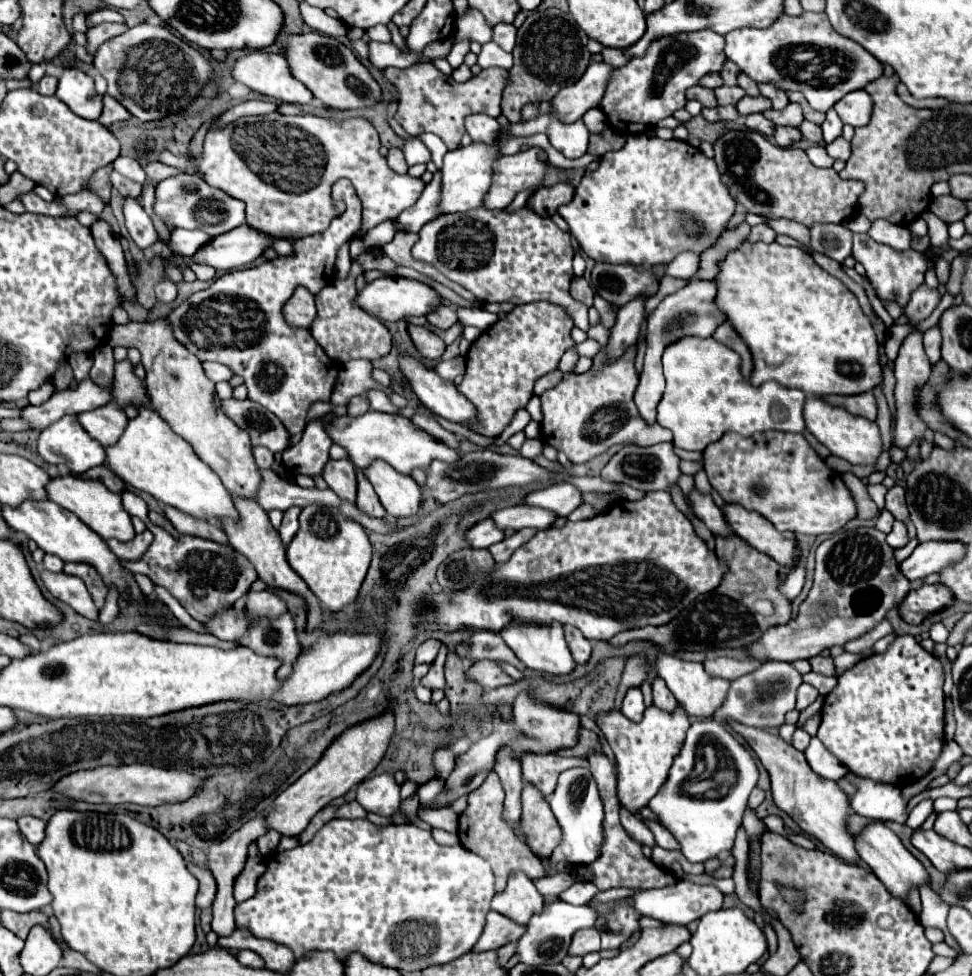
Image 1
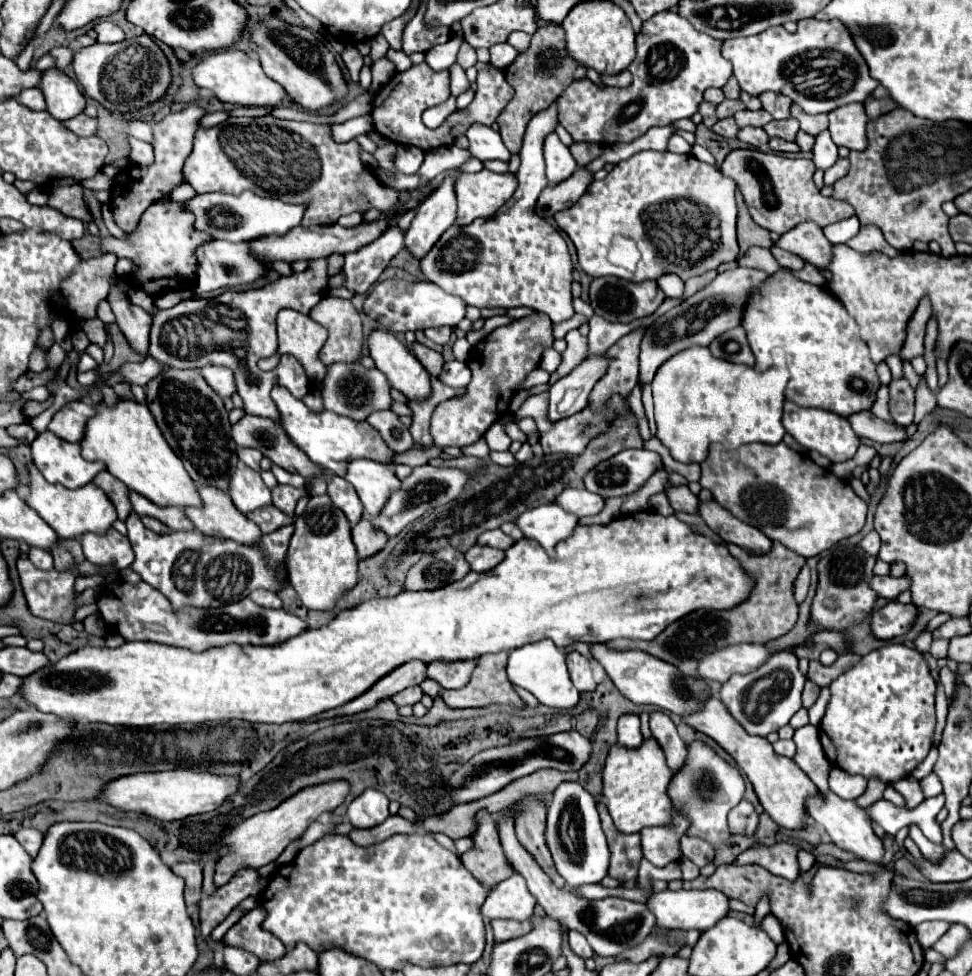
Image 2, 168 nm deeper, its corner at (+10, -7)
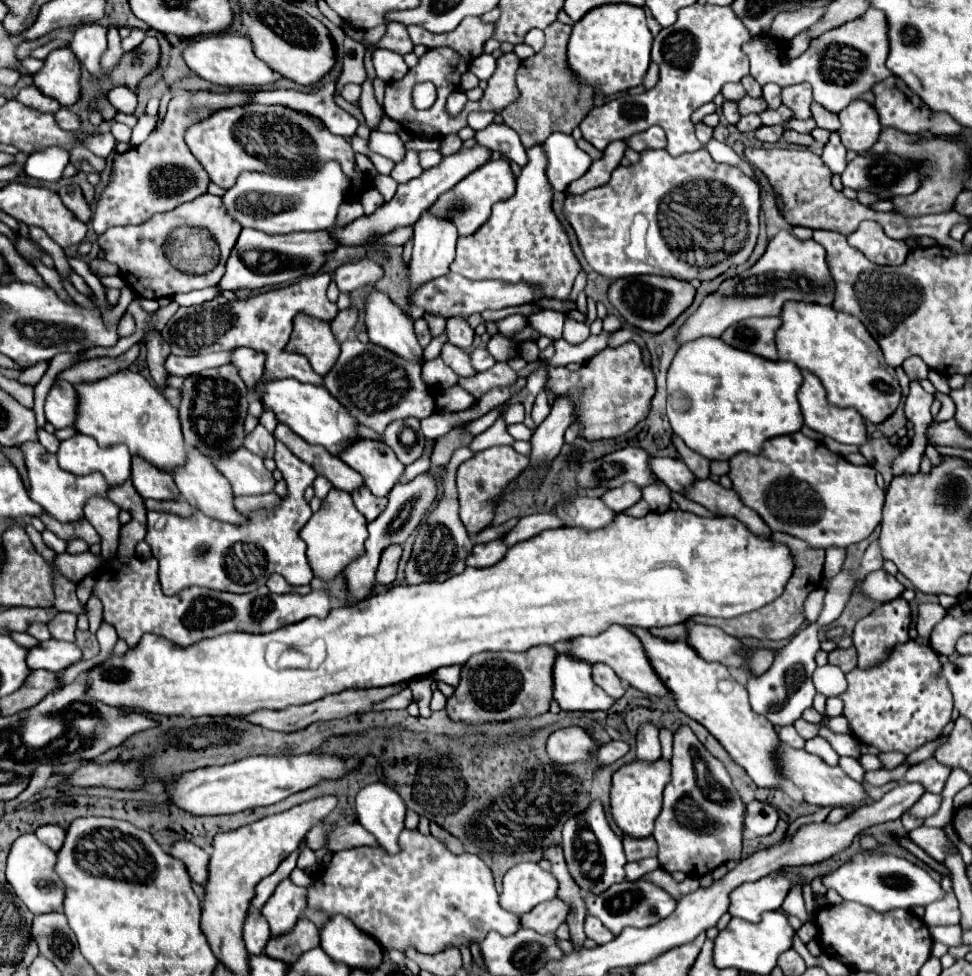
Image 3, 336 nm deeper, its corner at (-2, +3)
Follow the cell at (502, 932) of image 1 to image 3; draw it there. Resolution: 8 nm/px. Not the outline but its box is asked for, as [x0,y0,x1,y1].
[522,898,568,934]

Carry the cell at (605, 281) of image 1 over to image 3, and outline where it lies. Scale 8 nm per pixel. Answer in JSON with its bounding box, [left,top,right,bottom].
[608,276,696,334]

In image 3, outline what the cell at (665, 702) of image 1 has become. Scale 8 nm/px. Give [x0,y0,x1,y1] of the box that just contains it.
[652,726,746,878]

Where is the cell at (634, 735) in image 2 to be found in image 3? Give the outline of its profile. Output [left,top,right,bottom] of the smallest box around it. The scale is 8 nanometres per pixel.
[636,724,660,762]

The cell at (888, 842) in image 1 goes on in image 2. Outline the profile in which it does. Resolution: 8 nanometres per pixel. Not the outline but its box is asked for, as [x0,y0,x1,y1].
[808,792,886,864]

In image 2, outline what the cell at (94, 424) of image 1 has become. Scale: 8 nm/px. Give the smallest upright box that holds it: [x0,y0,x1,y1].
[48,402,96,442]

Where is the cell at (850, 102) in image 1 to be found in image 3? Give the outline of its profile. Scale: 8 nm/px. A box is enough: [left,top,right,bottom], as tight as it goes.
[838,100,882,154]

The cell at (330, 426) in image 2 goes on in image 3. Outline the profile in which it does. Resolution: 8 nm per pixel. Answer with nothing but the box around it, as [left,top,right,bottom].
[254,378,358,456]

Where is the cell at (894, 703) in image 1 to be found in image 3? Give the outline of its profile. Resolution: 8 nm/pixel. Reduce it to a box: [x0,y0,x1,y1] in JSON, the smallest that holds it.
[840,640,952,756]

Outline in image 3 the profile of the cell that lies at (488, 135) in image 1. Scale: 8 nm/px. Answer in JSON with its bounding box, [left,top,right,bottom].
[476,122,528,168]

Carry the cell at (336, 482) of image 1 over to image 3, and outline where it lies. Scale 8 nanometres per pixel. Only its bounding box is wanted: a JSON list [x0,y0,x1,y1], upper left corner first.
[352,486,388,522]

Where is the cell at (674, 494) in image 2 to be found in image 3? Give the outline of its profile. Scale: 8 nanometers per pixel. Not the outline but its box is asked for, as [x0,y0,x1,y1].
[650,458,694,492]

